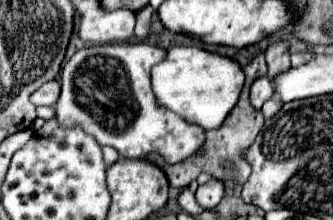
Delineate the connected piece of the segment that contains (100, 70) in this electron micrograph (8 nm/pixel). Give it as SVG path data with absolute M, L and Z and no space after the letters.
M148 42L116 44L116 46L90 46L78 50L62 70L62 94L56 102L56 114L64 126L80 124L84 132L92 134L100 146L112 146L122 158L144 158L150 152L158 152L170 166L178 164L204 146L204 130L190 124L182 114L170 112L160 106L150 86L150 70L166 58L166 50L150 46Z

